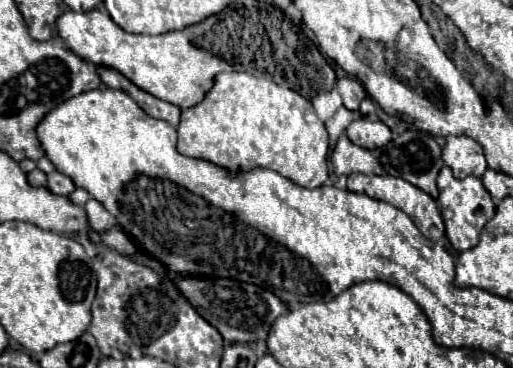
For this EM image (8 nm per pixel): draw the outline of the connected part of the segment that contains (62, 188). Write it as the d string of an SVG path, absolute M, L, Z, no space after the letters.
M53 171L53 173L47 175L47 191L53 193L53 195L65 195L67 197L69 193L75 191L75 185L69 177Z

